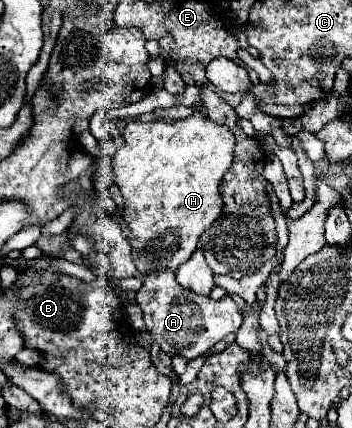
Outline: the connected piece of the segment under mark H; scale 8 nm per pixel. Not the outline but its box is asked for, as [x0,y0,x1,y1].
[110,107,234,275]

